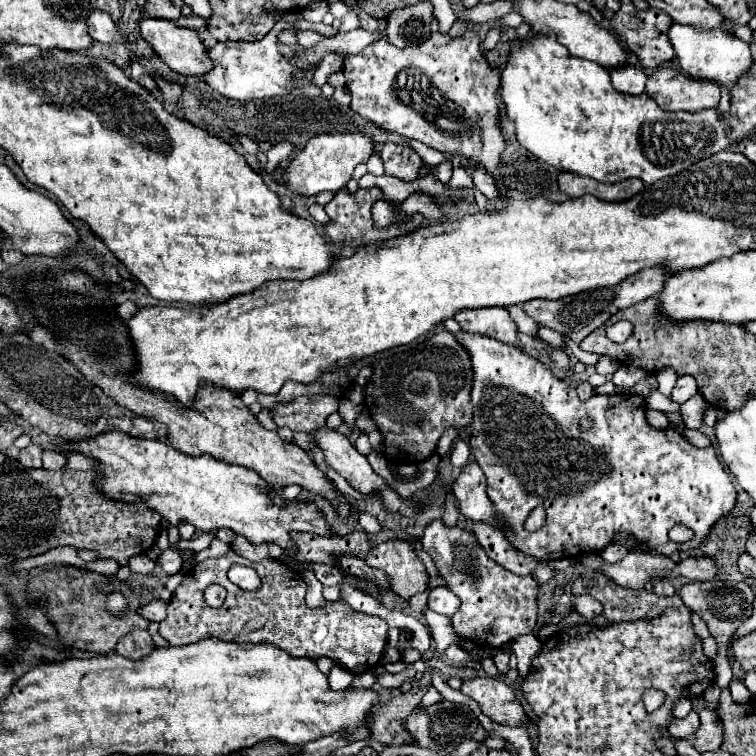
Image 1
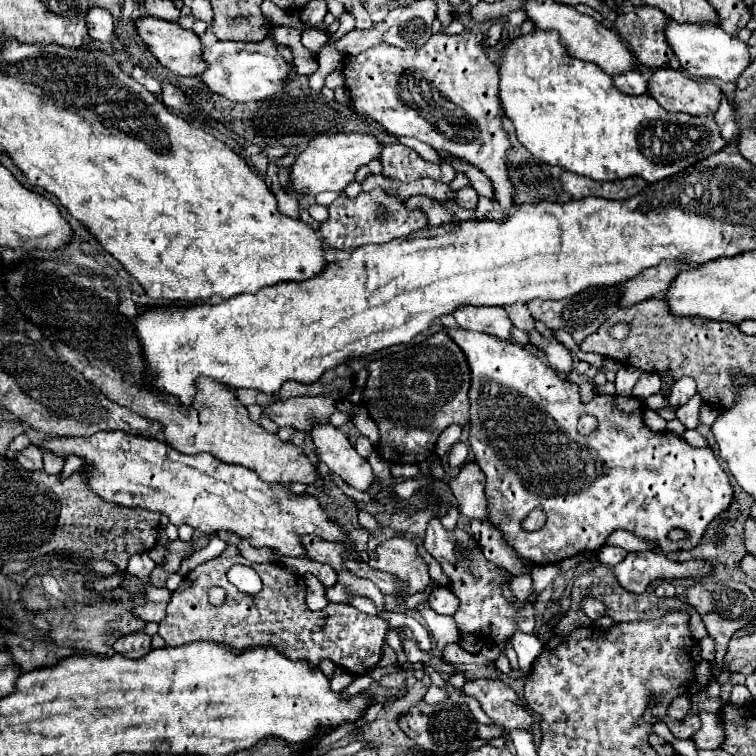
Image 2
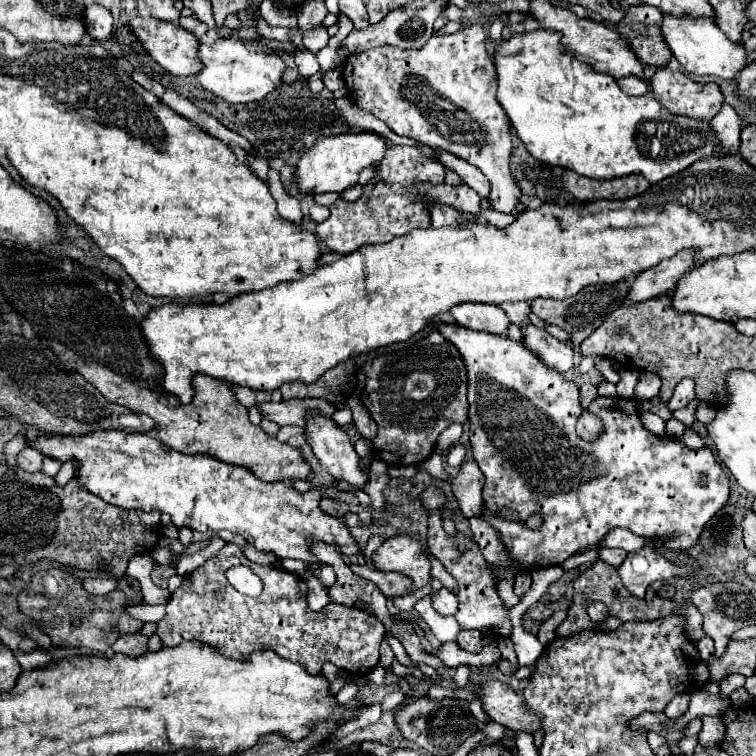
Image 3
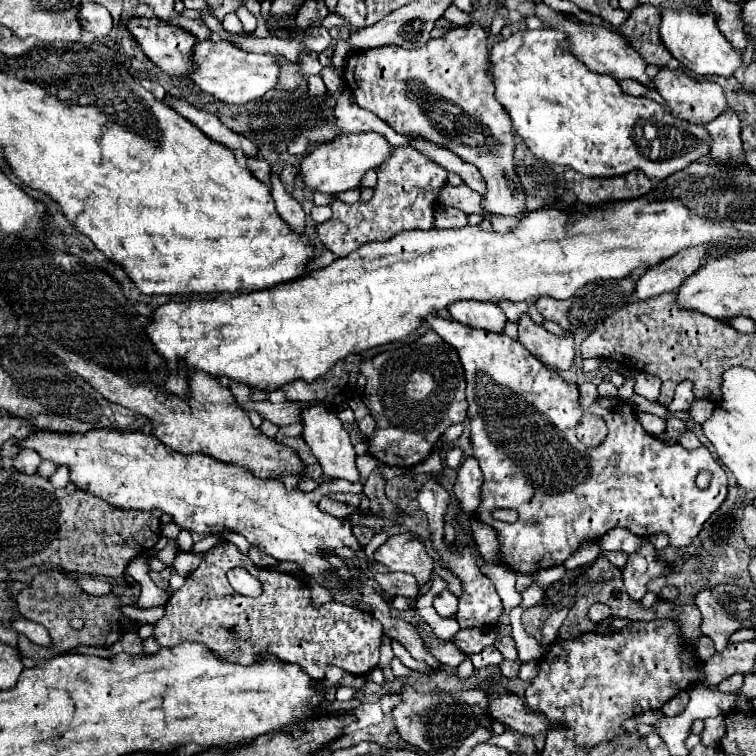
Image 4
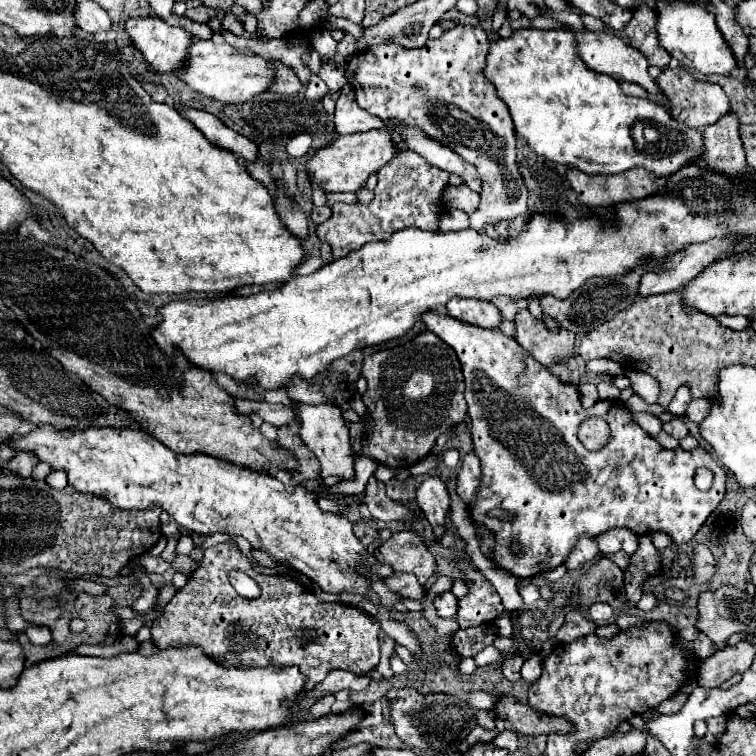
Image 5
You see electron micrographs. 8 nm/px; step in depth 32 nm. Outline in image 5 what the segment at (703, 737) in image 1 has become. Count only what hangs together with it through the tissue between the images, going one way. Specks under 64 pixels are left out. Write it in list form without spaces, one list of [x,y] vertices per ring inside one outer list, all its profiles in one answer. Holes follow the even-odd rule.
[[[718,716],[718,718],[712,718],[712,720],[706,720],[708,724],[708,732],[704,736],[704,740],[708,744],[718,744],[720,736],[726,732],[726,718],[724,716]]]

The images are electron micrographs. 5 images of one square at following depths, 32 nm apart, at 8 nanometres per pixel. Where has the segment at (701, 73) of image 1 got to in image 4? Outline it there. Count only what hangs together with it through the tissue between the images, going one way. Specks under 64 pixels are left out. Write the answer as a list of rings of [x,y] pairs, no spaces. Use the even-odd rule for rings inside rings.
[[[662,8],[660,40],[668,48],[668,52],[680,62],[680,66],[694,74],[732,76],[742,64],[740,52],[736,52],[732,44],[722,36],[710,12],[700,12],[696,8],[680,8],[680,10]]]

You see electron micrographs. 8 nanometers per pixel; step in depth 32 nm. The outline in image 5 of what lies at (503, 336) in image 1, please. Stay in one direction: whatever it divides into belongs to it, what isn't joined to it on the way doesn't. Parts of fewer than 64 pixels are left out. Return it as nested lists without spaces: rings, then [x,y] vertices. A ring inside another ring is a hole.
[[[456,296],[456,300],[448,300],[446,308],[448,308],[450,316],[454,316],[462,322],[474,324],[474,326],[498,328],[498,324],[502,322],[502,316],[500,316],[498,308],[492,306],[488,300]]]

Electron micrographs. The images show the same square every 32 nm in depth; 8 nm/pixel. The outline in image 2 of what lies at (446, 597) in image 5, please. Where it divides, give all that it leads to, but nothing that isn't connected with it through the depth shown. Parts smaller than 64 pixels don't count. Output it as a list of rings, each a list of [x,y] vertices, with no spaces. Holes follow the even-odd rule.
[[[444,586],[432,590],[432,594],[428,596],[428,602],[430,602],[430,608],[436,610],[438,614],[454,614],[458,608],[458,598],[450,588],[444,588]]]

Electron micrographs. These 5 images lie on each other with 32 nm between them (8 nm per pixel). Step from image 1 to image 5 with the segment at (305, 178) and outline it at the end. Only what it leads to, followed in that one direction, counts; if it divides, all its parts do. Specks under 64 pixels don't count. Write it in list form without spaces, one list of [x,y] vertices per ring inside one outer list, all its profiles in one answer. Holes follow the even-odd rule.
[[[368,130],[360,134],[340,136],[338,140],[334,140],[334,144],[320,148],[308,160],[308,172],[314,174],[316,184],[320,184],[324,192],[356,192],[366,184],[370,174],[380,172],[380,168],[384,168],[384,164],[388,164],[396,156],[396,150],[396,142],[384,130]]]

